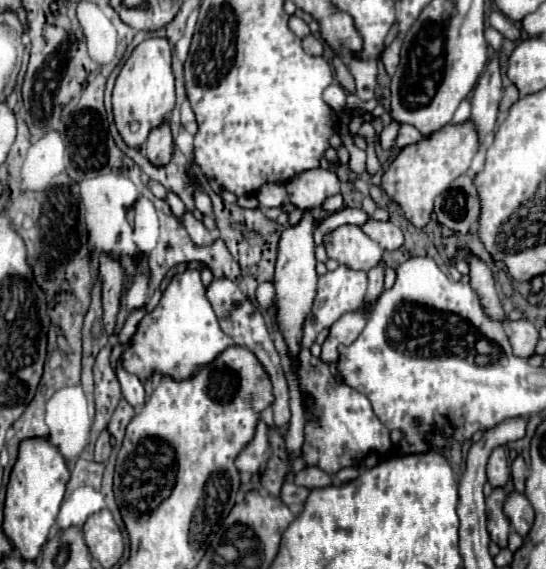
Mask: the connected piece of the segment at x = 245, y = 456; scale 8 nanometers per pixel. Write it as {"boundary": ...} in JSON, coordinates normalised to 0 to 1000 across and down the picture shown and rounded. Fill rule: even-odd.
{"boundary":[[[482,738],[471,742],[467,766],[463,773],[438,794],[430,805],[430,819],[441,830],[456,833],[478,833],[485,812],[489,812],[489,794],[493,794],[493,770],[489,770],[489,745]]]}

